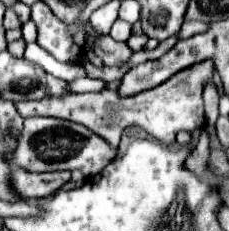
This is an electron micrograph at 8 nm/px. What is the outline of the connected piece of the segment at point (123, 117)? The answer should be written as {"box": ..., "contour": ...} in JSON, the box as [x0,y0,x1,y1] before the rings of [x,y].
{"box":[17,61,213,147],"contour":[[[203,61],[197,65],[191,65],[165,83],[157,85],[155,89],[141,91],[131,97],[121,97],[113,89],[103,89],[101,93],[79,93],[79,95],[65,95],[63,99],[41,99],[41,101],[19,101],[17,111],[23,117],[57,117],[57,119],[69,119],[75,123],[85,125],[99,137],[107,139],[113,147],[119,145],[121,133],[129,125],[137,125],[145,129],[151,137],[159,139],[165,145],[175,143],[175,137],[179,131],[193,133],[195,129],[205,127],[205,111],[203,111],[203,79],[209,79],[213,75],[213,61]]]}

